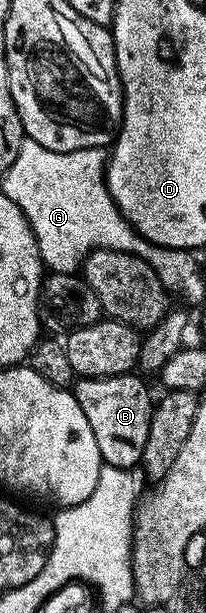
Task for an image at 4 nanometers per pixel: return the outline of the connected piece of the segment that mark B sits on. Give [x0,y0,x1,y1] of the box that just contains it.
[73,372,153,470]

